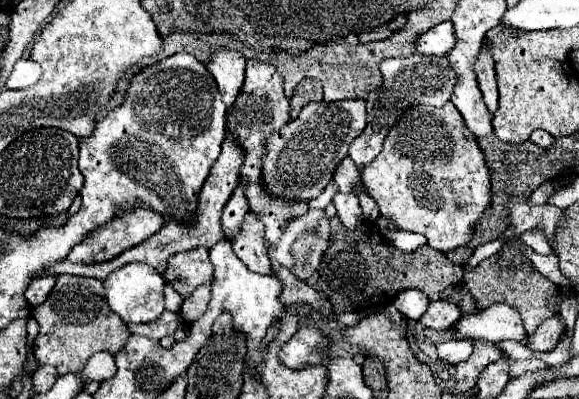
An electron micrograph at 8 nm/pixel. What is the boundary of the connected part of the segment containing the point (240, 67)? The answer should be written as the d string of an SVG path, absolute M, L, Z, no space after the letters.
M221 50L213 54L211 62L207 64L209 72L217 80L219 92L227 108L231 108L241 94L245 82L245 58L235 50Z

